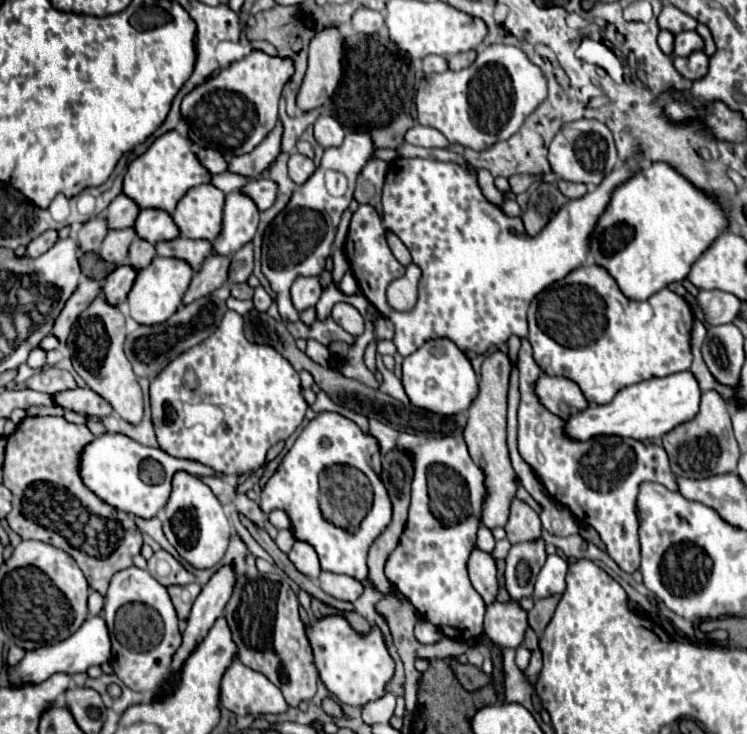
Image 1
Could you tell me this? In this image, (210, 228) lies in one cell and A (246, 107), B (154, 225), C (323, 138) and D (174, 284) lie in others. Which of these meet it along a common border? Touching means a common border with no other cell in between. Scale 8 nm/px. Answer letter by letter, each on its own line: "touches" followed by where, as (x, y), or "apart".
A: apart
B: touches (175, 224)
C: apart
D: apart

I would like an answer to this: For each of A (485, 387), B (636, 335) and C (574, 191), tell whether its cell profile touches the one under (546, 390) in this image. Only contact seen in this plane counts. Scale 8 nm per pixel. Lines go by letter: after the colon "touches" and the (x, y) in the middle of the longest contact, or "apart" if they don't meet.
A: apart
B: touches (572, 382)
C: apart

